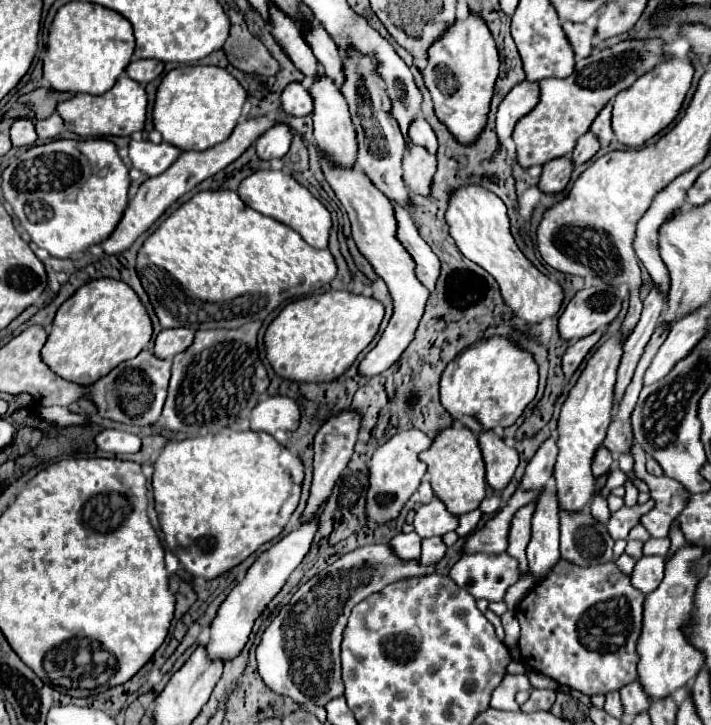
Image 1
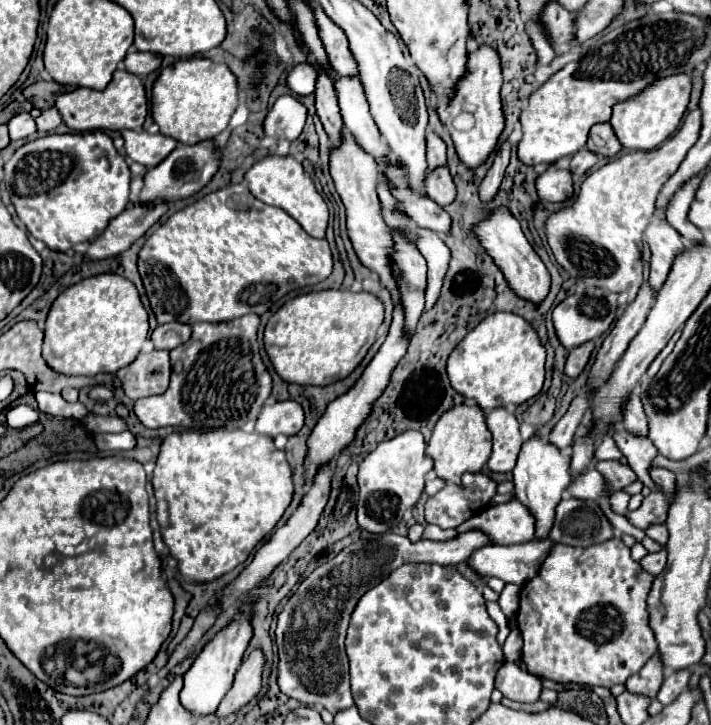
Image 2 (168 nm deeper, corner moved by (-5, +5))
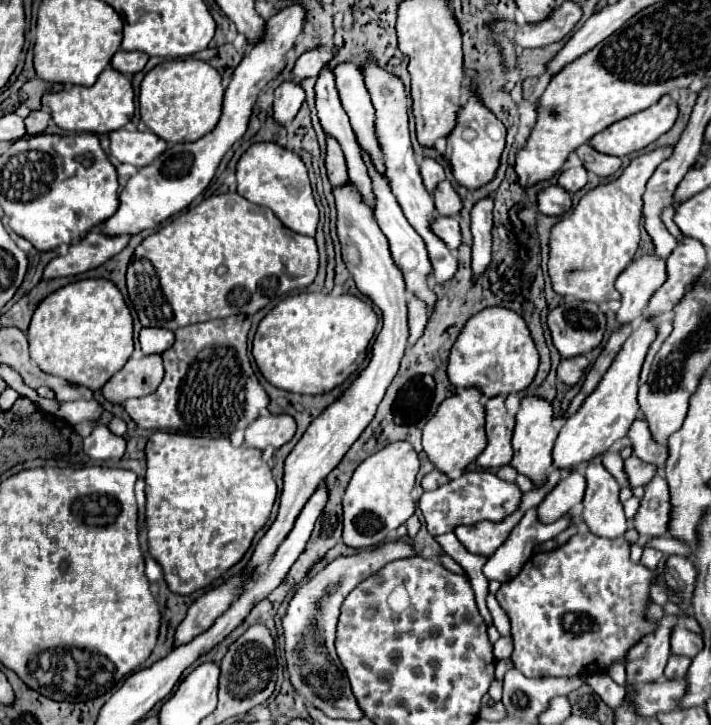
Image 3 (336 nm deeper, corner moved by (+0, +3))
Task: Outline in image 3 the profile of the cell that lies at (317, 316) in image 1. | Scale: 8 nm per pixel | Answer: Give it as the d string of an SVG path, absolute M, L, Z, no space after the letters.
M301 292L283 298L267 316L259 322L259 328L253 338L253 358L259 372L265 376L269 384L281 388L285 392L295 394L325 394L331 392L335 386L343 384L365 360L367 346L377 328L377 314L373 308L359 300L353 294L331 296L323 292Z

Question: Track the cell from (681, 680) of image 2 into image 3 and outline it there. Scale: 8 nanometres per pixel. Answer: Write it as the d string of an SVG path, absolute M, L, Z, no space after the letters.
M671 654L669 656L669 662L667 662L667 668L665 668L665 676L667 678L681 678L681 676L687 674L689 664L691 664L691 658L689 656Z

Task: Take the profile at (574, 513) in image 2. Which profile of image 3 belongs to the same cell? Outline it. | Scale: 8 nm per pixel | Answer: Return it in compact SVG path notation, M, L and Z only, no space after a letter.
M527 510L507 540L487 558L483 574L489 580L499 582L513 578L531 556L533 546L555 538L561 530L565 530L565 526L569 526L569 522L565 522L565 516L553 524L541 524L537 522L535 510Z

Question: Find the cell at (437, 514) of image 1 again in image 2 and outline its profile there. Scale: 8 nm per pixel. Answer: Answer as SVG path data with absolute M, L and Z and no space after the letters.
M482 472L466 474L462 478L462 486L448 482L438 494L426 500L424 518L428 524L436 524L440 528L456 528L470 516L482 512L494 494L496 482L488 476Z

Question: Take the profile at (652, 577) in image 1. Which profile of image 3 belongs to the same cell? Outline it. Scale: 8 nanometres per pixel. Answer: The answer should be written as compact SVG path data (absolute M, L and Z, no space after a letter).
M645 546L645 548L643 548L643 556L641 556L641 564L647 566L649 570L655 570L661 558L663 558L663 554L661 554L659 550L655 550L655 548L647 548L647 546Z

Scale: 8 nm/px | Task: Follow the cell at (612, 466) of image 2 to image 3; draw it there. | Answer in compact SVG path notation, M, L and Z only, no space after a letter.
M591 460L585 470L587 490L583 498L583 522L589 532L601 538L619 538L627 530L627 518L619 502L619 486L615 478L601 466L599 460Z

